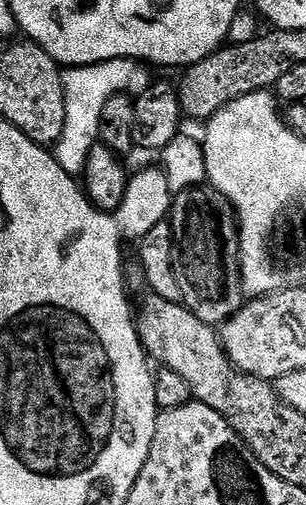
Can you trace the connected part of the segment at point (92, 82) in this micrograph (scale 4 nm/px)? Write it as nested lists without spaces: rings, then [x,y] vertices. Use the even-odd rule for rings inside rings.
[[[117,57],[111,61],[102,61],[98,65],[75,65],[62,69],[64,83],[64,135],[60,135],[58,144],[53,146],[54,158],[71,175],[80,175],[86,170],[88,151],[98,141],[100,127],[100,111],[104,111],[104,103],[112,99],[116,93],[139,95],[152,85],[151,70],[143,62],[133,61],[131,57]]]

